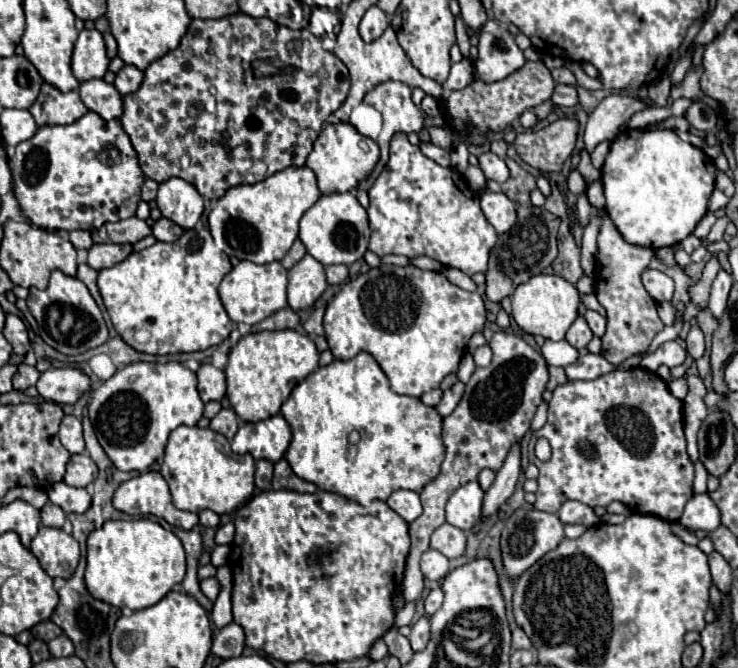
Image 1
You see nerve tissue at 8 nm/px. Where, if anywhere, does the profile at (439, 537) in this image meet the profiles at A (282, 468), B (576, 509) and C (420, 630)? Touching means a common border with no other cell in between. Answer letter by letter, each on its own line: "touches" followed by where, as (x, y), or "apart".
A: apart
B: apart
C: apart

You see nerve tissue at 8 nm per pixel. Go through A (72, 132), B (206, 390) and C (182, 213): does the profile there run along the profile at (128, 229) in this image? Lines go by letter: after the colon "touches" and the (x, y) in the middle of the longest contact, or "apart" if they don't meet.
A: touches (112, 222)
B: apart
C: apart

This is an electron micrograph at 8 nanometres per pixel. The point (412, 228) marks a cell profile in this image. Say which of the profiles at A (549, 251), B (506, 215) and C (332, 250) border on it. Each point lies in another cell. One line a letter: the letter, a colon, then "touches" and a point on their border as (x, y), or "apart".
A: touches (489, 253)
B: touches (482, 209)
C: touches (369, 228)

